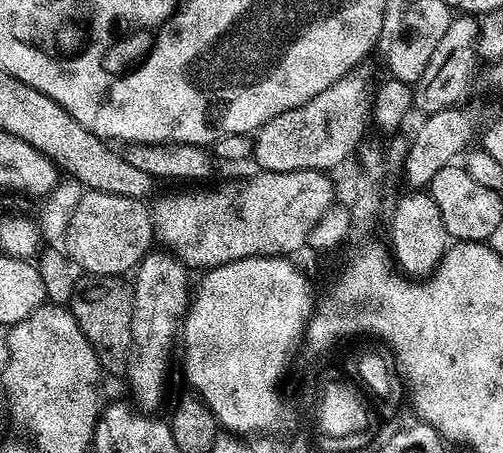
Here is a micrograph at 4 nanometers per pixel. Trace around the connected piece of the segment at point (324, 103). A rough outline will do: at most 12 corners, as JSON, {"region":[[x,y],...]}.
{"region":[[362,65],[253,137],[261,171],[331,171],[365,137]]}

